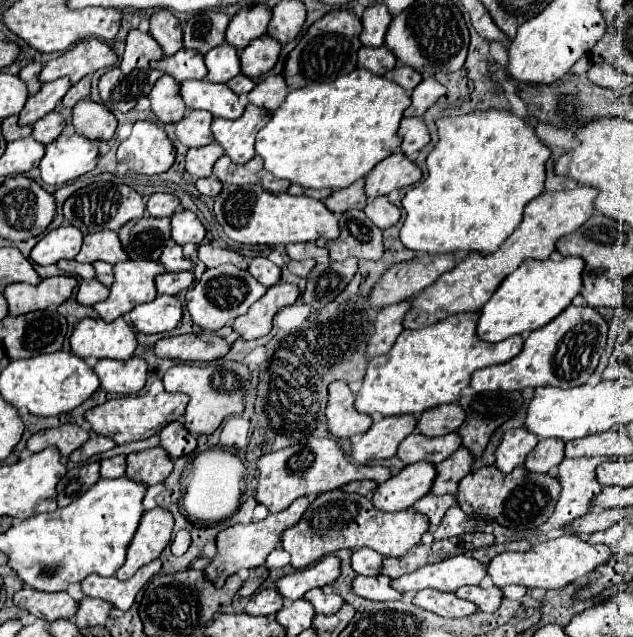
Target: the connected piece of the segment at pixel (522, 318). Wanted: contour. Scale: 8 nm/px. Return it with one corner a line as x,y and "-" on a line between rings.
582,257
524,261
514,273
510,273
502,281
492,299
482,307
476,333
484,341
498,343
510,335
522,335
524,331
534,331
544,327
556,315
560,315
580,293
584,267
586,263

